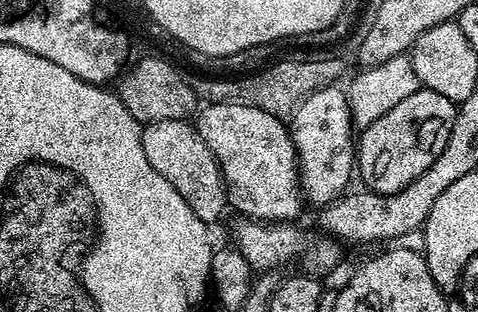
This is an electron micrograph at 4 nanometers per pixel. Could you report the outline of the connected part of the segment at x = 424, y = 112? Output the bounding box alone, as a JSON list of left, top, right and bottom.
[355,89,458,195]

